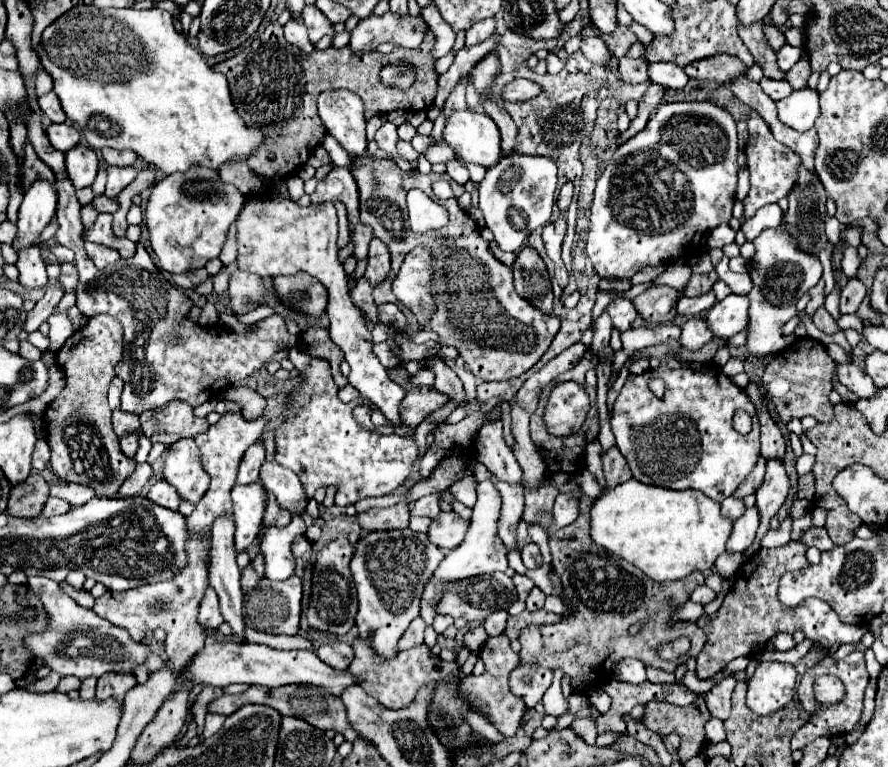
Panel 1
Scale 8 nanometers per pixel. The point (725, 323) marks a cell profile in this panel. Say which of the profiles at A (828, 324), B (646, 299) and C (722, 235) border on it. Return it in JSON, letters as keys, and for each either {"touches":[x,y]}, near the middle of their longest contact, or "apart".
{"A":"apart","B":"apart","C":"apart"}

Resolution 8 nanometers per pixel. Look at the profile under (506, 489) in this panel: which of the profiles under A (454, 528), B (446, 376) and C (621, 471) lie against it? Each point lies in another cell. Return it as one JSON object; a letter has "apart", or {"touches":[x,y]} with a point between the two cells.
{"A":"apart","B":"apart","C":"apart"}

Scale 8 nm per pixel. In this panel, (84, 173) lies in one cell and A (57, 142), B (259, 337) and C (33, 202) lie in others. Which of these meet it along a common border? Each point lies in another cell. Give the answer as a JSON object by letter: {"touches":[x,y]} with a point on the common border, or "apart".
{"A":{"touches":[72,148]},"B":{"touches":[67,173]},"C":"apart"}

